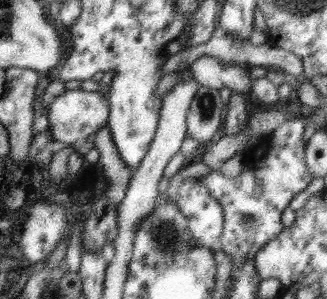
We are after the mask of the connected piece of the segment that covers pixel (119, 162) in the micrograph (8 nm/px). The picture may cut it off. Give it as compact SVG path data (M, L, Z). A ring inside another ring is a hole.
M108 125L100 127L95 135L95 148L100 154L99 161L103 166L104 176L107 180L107 187L102 195L106 195L110 201L114 201L116 205L120 206L135 171L130 170L118 154Z

